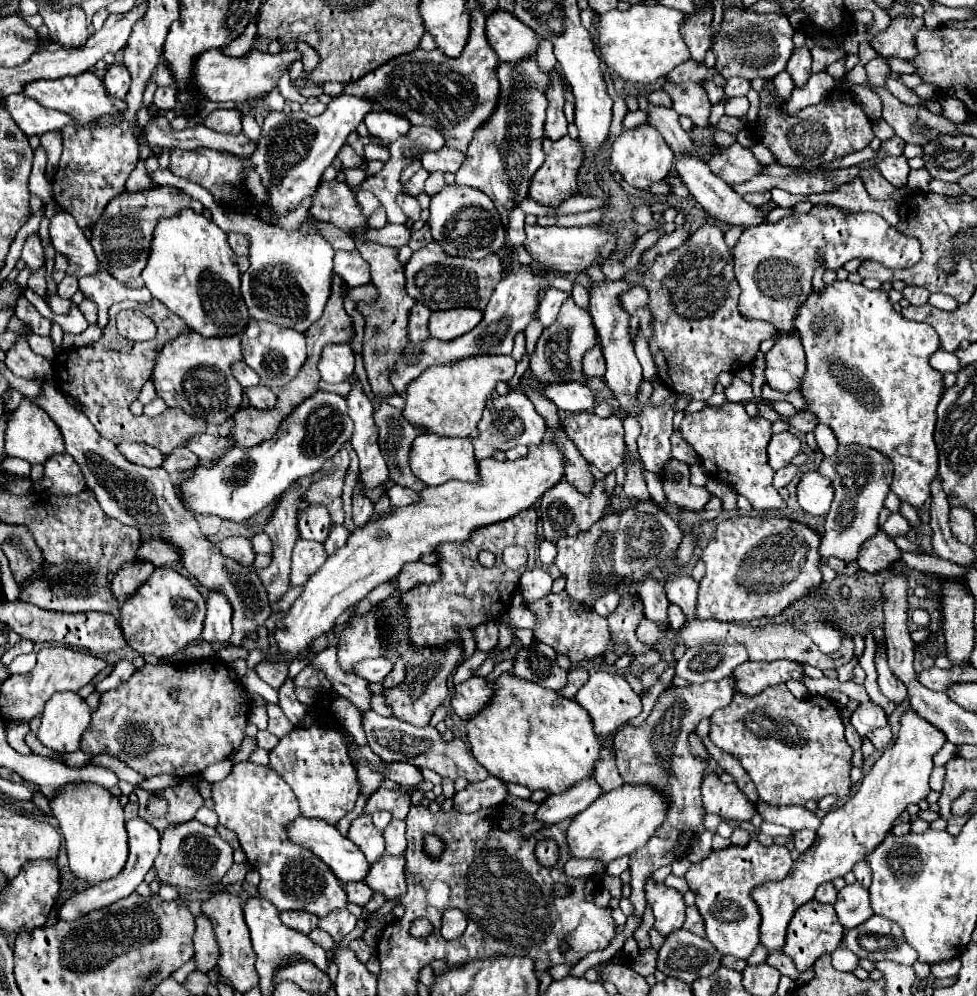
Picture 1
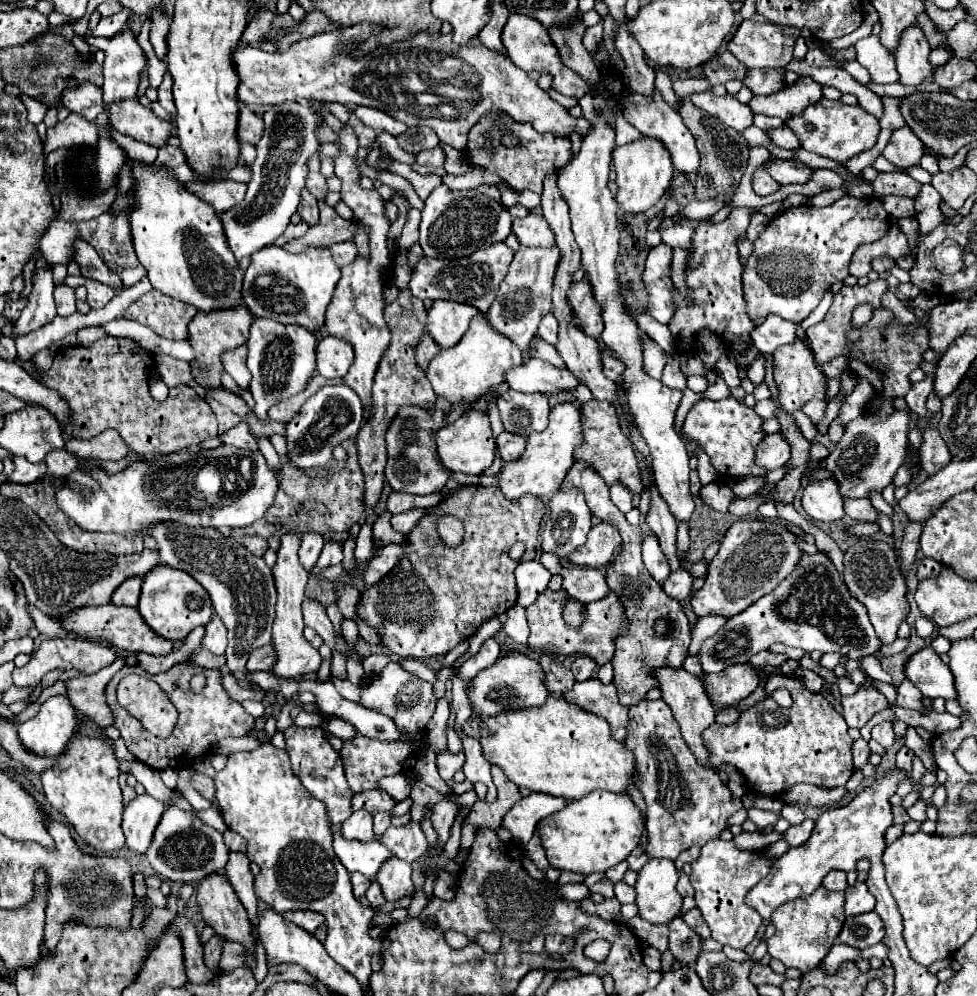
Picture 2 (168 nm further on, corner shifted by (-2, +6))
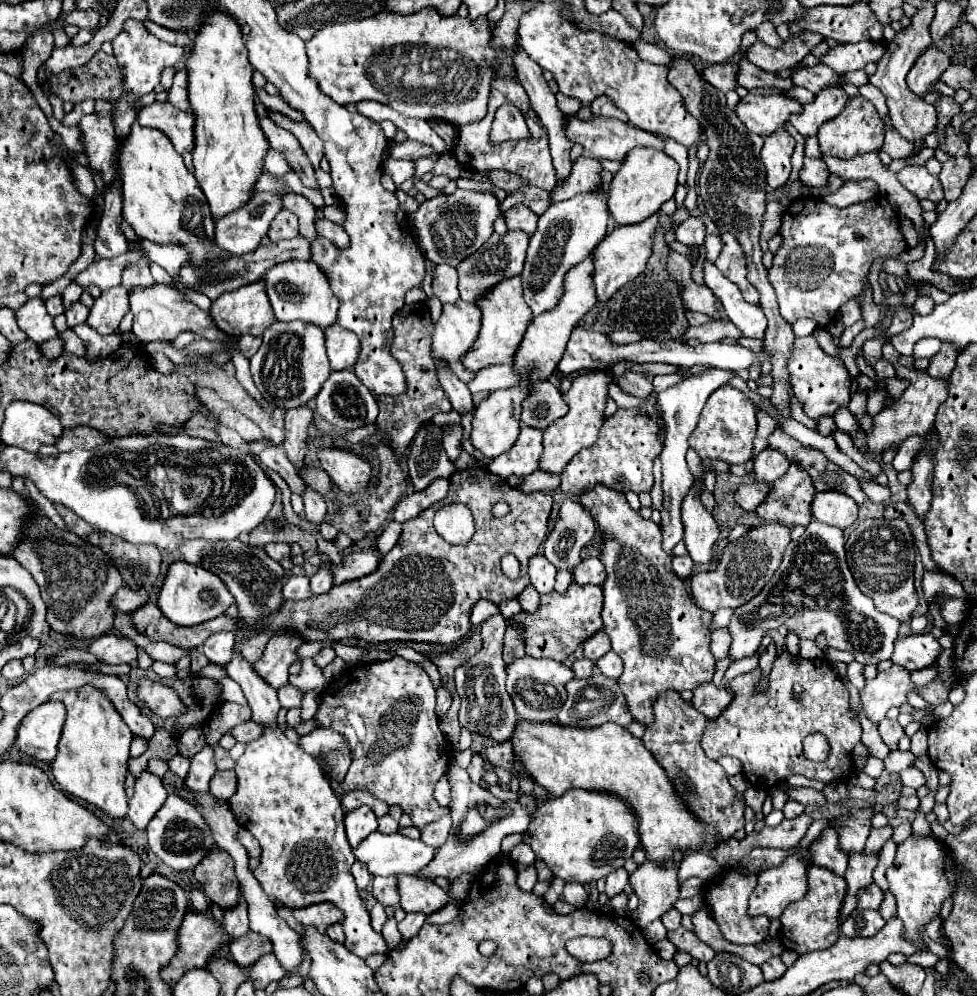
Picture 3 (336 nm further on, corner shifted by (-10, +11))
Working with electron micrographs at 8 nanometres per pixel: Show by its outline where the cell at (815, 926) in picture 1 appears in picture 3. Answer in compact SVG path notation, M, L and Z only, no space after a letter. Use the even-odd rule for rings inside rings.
M809 867L809 891L807 895L791 903L783 913L781 913L781 925L783 925L783 945L787 949L797 951L799 955L809 953L809 951L819 951L819 949L829 949L841 935L841 907L843 899L847 895L845 879L833 875L829 869L823 867Z

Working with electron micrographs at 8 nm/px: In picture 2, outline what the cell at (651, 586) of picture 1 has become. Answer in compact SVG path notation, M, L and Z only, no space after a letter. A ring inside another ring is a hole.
M647 530L647 536L643 540L643 562L645 562L647 570L651 572L651 576L659 584L663 584L663 580L665 580L665 576L669 576L671 568L669 568L667 556L661 550L661 544L659 544L657 536L651 530Z

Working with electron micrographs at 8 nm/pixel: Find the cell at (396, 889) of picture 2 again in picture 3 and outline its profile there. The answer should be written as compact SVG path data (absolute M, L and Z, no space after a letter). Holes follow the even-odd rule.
M397 875L401 909L403 911L421 911L431 915L441 909L449 897L447 893L429 879L421 879L419 875Z

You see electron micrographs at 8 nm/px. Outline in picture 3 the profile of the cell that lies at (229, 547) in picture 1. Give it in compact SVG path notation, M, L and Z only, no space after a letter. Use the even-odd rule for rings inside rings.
M267 543L265 547L263 547L275 561L281 561L281 559L285 559L285 557L289 557L289 545L287 543Z

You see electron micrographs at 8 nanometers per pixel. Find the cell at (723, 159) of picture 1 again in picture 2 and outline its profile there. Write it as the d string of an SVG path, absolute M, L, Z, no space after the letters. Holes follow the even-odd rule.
M773 160L771 164L765 164L769 168L769 174L781 184L805 184L811 180L811 174L815 172L803 162L797 160Z

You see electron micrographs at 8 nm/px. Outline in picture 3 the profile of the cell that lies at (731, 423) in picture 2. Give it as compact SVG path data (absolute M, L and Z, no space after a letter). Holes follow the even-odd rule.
M729 385L719 387L707 399L703 413L699 417L699 423L689 437L689 445L697 451L697 455L701 459L705 459L705 457L723 459L727 465L747 463L753 457L753 439L755 439L755 431L757 431L755 415L757 415L757 407L745 393L741 393L739 389L733 389Z

